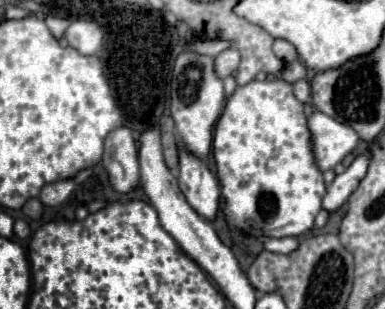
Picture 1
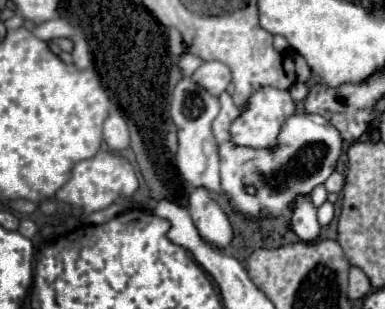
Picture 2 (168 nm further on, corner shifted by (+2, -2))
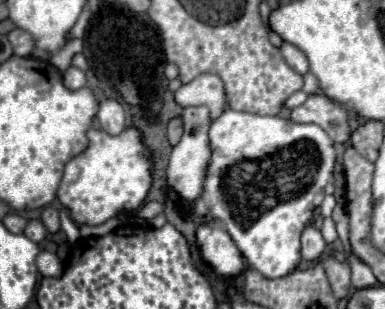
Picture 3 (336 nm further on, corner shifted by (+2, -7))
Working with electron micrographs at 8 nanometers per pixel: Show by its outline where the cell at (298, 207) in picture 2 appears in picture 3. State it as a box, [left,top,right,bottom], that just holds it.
[302,226,326,262]

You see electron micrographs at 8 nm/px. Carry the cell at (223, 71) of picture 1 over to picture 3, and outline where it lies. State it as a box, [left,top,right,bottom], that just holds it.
[174,74,226,122]

